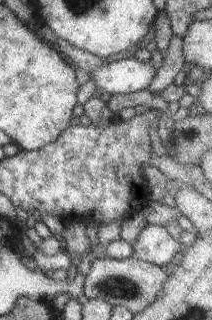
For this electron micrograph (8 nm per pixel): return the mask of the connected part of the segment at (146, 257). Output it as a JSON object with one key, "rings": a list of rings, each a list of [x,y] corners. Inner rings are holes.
{"rings":[[[147,224],[146,227],[139,233],[135,244],[132,246],[132,257],[156,266],[170,266],[169,261],[171,261],[171,258],[181,251],[181,246],[179,246],[179,244],[179,241],[171,238],[165,232],[163,226]]]}

